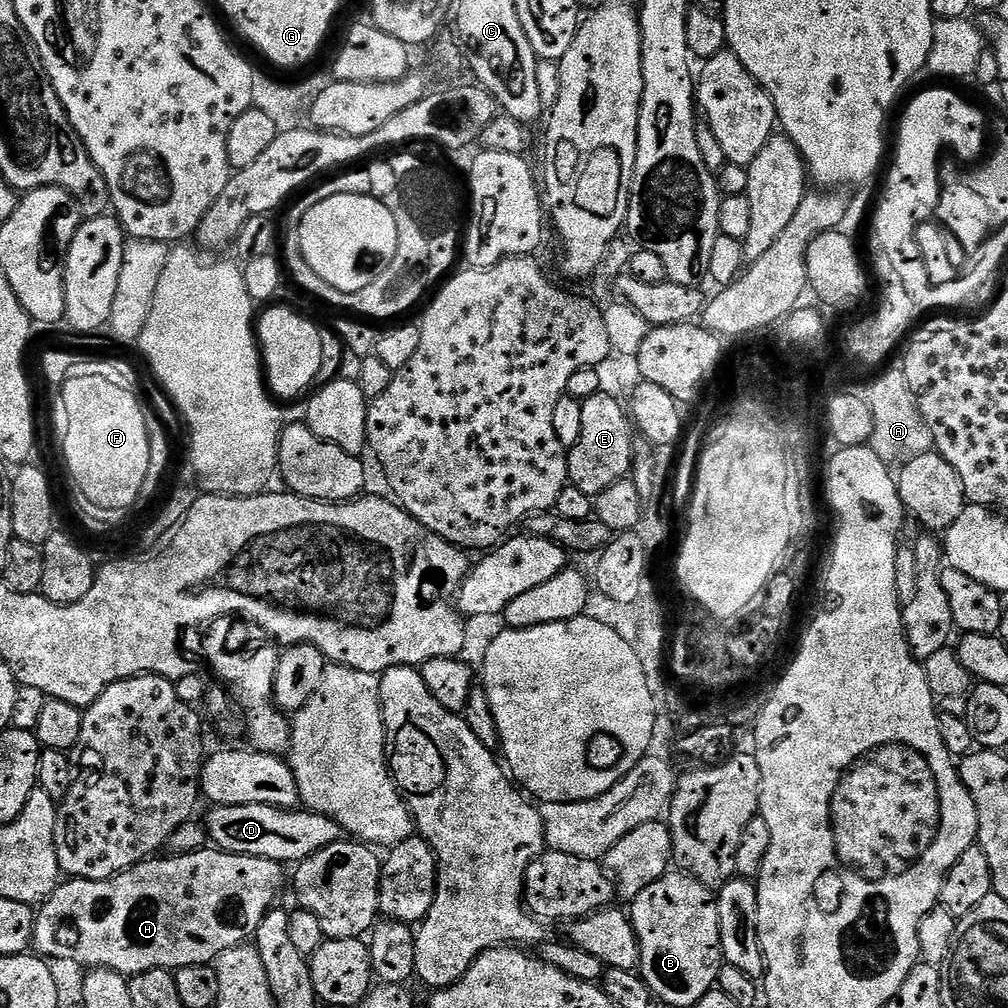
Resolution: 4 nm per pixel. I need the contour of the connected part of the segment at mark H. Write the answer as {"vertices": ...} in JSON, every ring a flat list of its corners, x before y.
{"vertices":[[205,846,196,852,168,854,165,860,160,859,143,860,142,863,127,868,125,872,119,872,118,875,110,877,109,880,65,879,60,887,54,890,52,897,39,905,36,912,36,926,32,935,32,948,41,957,48,960,70,958,71,961,82,964,85,969,109,968,115,972,121,972,122,975,129,978,155,968,175,970,186,966,194,966,195,964,212,964,226,950,241,947,245,942,251,941,255,937,258,926,262,926,262,918,266,918,266,914,270,909,277,907,279,900,276,899,279,898,280,891,284,888,285,865,278,860,243,856,233,852,221,852,215,846]]}

